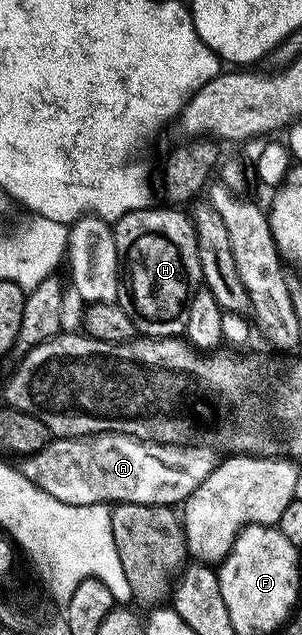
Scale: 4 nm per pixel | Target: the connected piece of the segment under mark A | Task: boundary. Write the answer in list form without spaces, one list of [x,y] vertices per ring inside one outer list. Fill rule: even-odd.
[[[118,433],[51,439],[38,453],[25,458],[20,468],[33,485],[48,491],[52,499],[73,505],[136,503],[178,507],[210,474],[207,469],[196,469],[196,447],[158,445]]]

